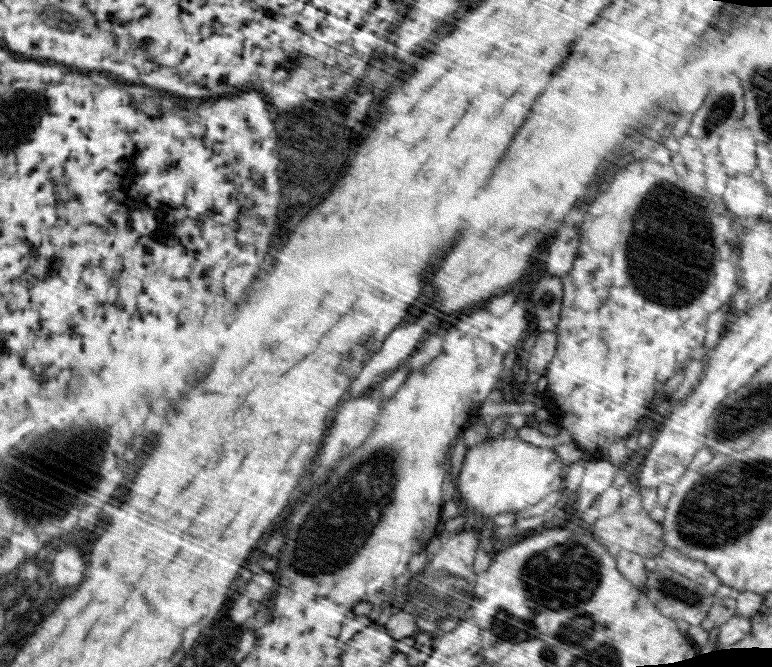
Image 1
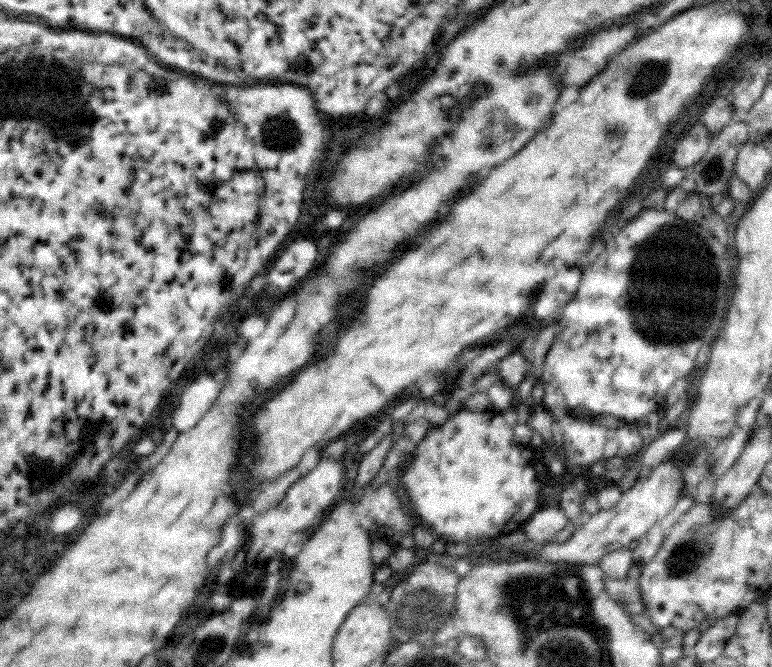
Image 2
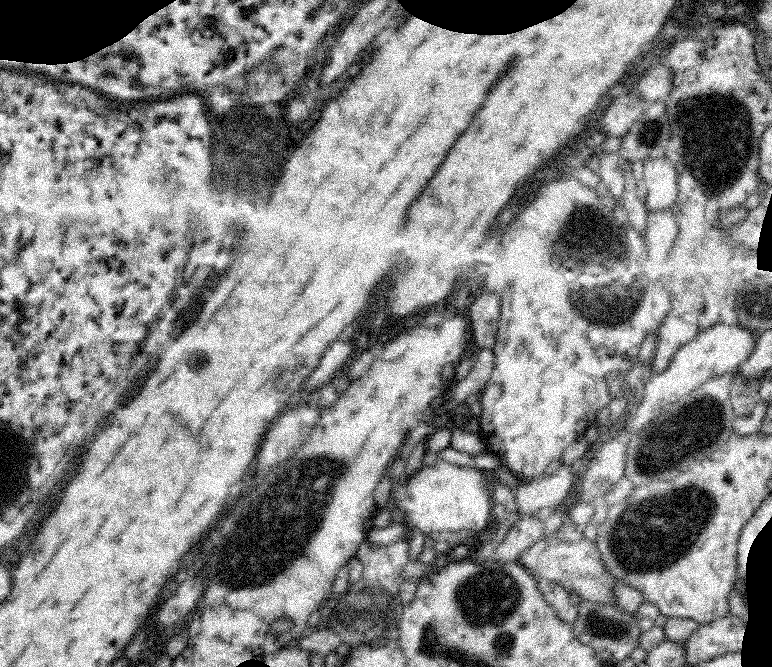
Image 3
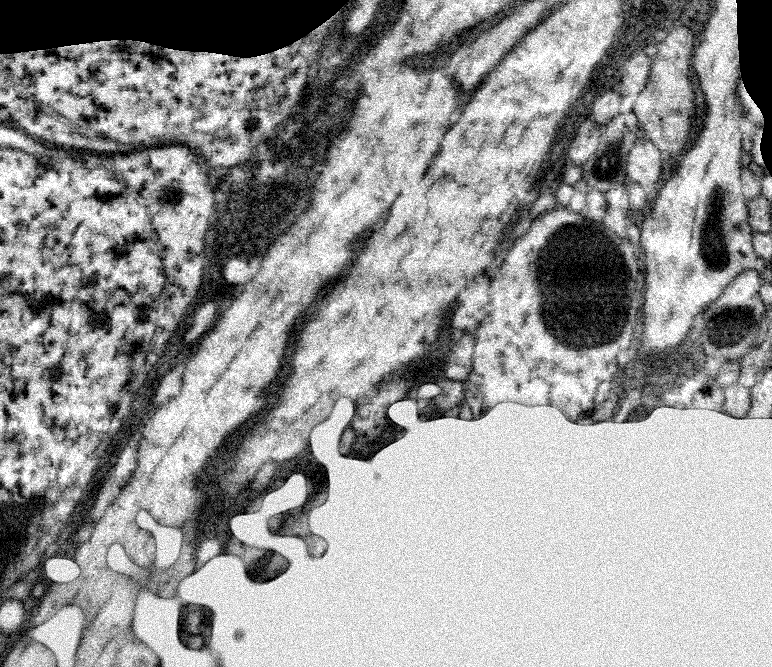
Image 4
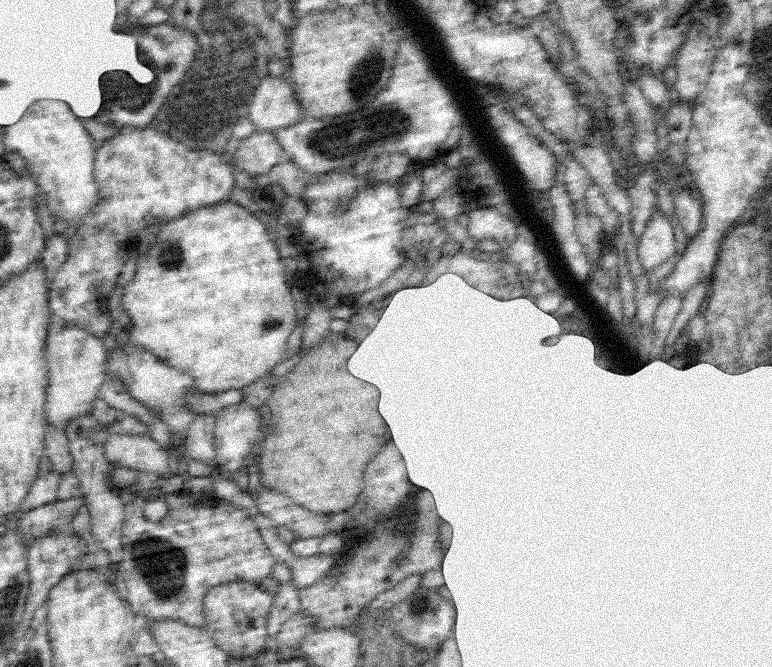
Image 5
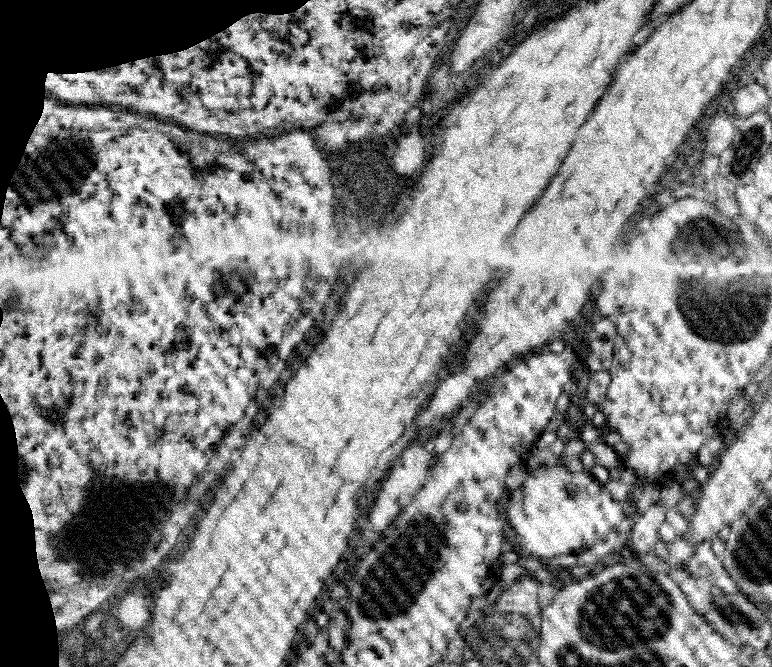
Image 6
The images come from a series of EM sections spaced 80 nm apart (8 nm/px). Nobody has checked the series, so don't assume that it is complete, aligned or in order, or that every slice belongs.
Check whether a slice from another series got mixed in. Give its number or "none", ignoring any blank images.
5

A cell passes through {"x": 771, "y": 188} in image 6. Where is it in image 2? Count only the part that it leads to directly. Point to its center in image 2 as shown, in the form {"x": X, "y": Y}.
{"x": 753, "y": 164}

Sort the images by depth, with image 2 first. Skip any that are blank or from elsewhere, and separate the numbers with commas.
2, 4, 6, 1, 3

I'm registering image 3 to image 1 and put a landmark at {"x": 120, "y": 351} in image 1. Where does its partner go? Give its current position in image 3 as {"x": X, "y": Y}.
{"x": 63, "y": 351}

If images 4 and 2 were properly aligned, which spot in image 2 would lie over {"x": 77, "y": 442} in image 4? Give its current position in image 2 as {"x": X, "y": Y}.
{"x": 157, "y": 364}

